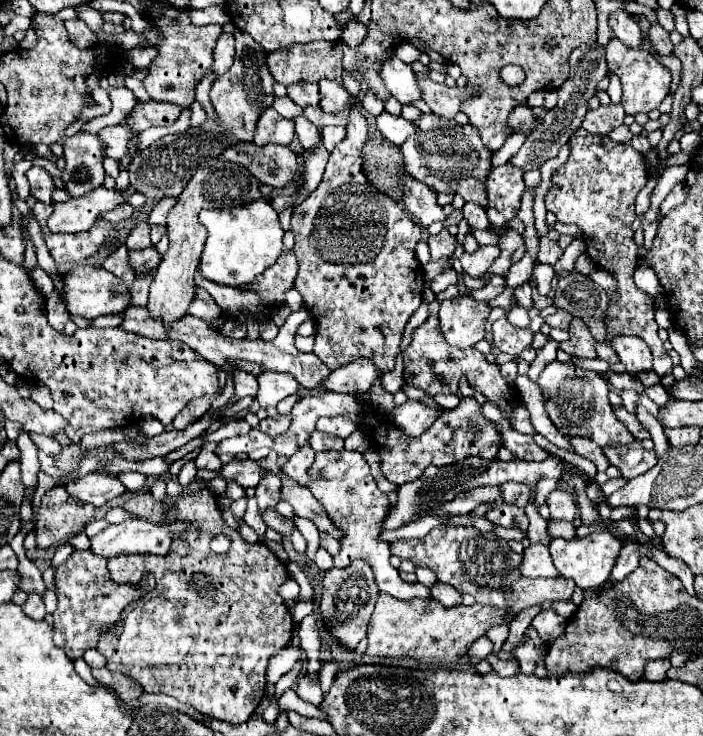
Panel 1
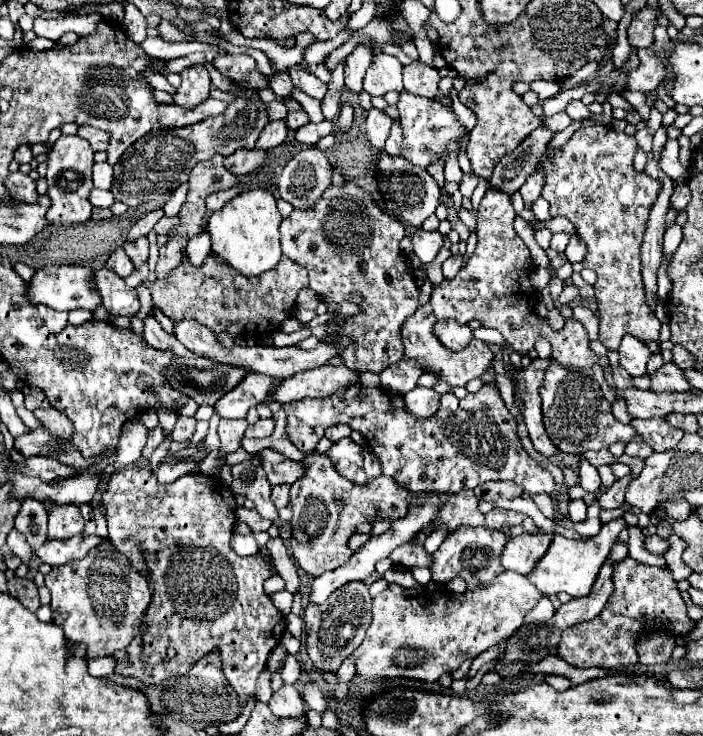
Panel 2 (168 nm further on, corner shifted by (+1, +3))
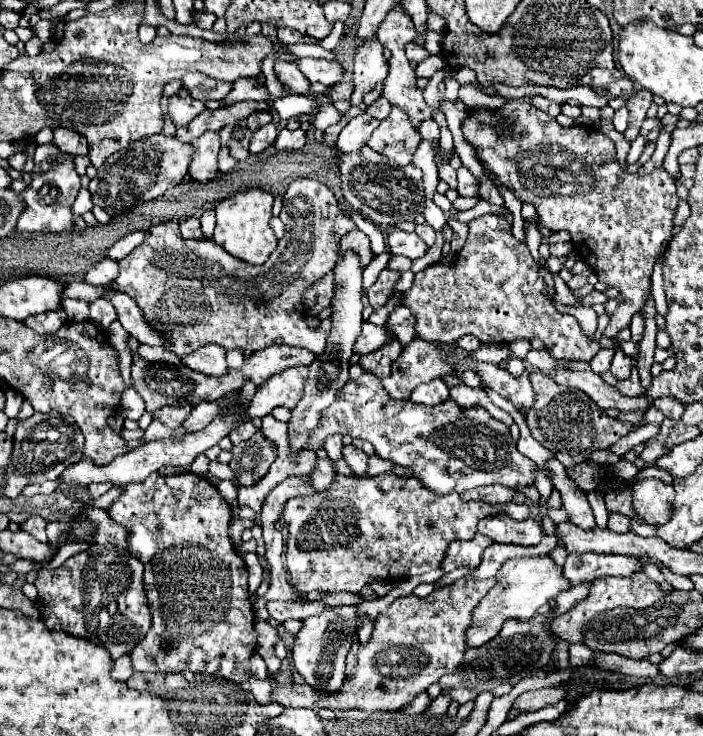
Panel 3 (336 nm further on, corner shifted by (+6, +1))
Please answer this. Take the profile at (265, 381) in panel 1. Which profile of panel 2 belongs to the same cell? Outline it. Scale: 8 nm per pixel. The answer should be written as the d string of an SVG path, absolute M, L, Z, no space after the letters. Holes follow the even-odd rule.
M251 372L215 404L215 410L221 418L245 418L249 408L271 400L275 384L273 376Z

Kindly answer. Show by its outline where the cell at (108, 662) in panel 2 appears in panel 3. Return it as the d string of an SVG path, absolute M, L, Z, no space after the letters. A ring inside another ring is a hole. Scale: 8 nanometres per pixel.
M124 654L120 660L116 660L112 676L116 680L128 680L132 674L134 674L134 668L132 668L132 662L130 662L130 654Z

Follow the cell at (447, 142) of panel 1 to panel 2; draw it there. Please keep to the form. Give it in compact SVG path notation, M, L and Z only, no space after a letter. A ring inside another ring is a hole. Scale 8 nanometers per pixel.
M407 90L401 92L401 100L397 102L397 108L399 108L399 114L401 114L399 120L401 120L401 130L403 130L401 156L407 162L427 170L427 164L433 164L435 158L447 160L447 150L449 150L447 142L455 142L457 144L457 156L459 156L469 132L459 122L459 118L455 116L455 112L451 108L445 108L437 100L415 96L415 94L407 92Z

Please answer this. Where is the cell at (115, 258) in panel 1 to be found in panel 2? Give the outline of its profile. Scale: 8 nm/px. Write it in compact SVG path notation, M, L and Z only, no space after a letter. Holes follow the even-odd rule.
M103 266L95 274L95 284L99 288L99 294L103 296L103 306L107 308L107 312L123 316L139 312L139 298L135 288L129 288L125 280L111 272L107 266Z

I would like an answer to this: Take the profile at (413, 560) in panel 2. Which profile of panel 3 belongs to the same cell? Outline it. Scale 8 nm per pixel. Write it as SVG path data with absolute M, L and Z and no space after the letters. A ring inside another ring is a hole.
M392 472L374 478L348 478L338 474L328 490L286 502L282 512L282 520L288 526L286 570L292 586L300 594L308 594L312 590L326 594L360 592L372 580L400 582L402 578L420 576L440 568L450 542L472 538L482 518L502 514L504 508L500 504L488 504L482 500L464 502L458 494L438 496L416 478L398 478Z

